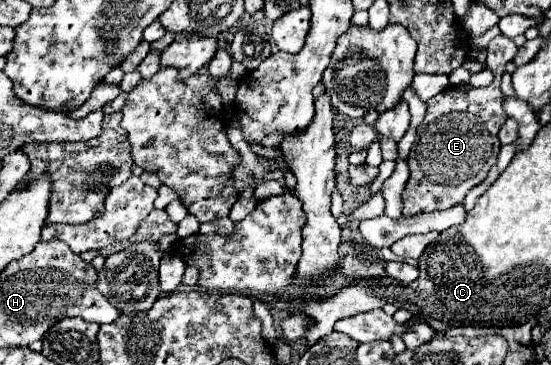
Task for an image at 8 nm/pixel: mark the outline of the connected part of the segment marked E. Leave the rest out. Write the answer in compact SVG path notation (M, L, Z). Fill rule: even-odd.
M499 35L489 41L487 51L486 68L495 73L495 81L489 87L473 89L469 85L455 85L427 101L427 113L417 127L417 139L407 161L411 177L403 193L405 217L441 211L463 203L467 191L479 185L497 161L501 147L497 133L507 119L503 109L505 95L501 93L501 77L505 73L505 65L513 61L517 47L509 37Z

